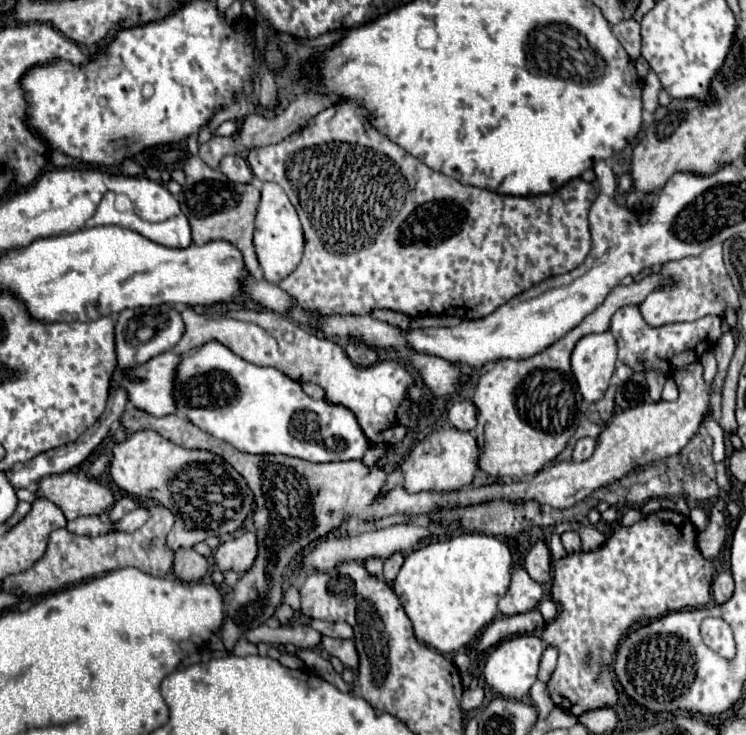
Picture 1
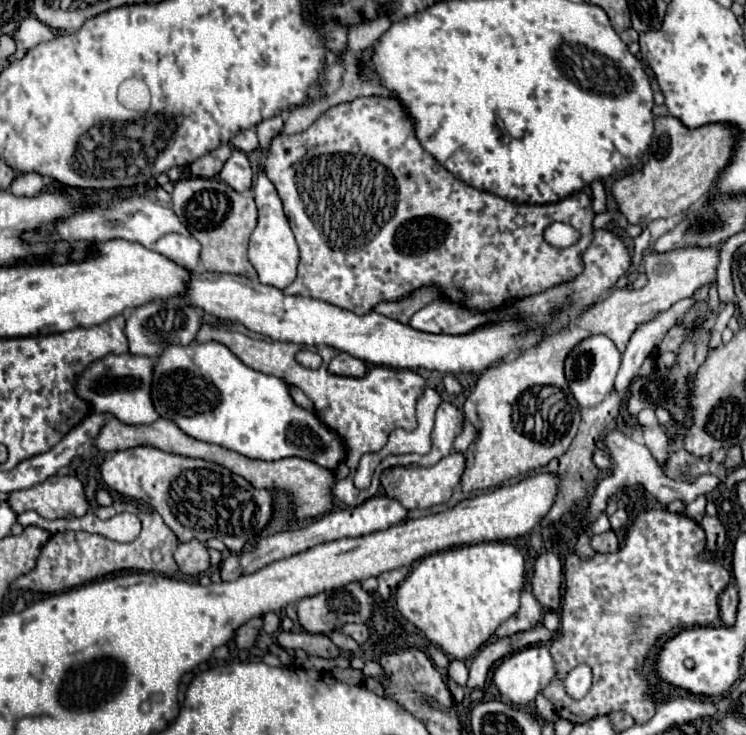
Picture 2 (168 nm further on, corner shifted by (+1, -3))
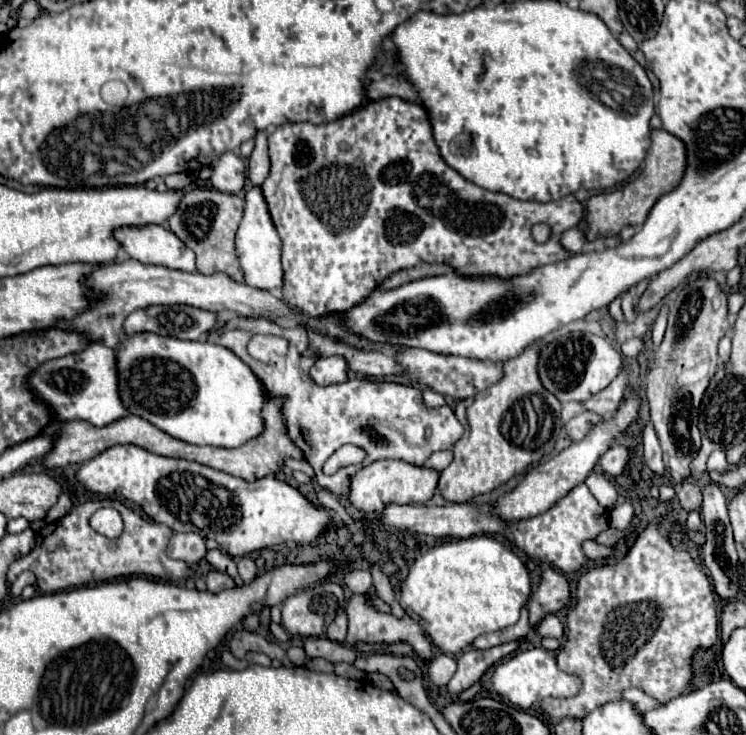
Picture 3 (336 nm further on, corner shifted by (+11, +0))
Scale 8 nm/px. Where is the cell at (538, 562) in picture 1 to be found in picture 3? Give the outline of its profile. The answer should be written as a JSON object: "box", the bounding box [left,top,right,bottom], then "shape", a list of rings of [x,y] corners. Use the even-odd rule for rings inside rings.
{"box":[527,569,571,625],"shape":[[[545,569],[527,603],[531,625],[537,625],[549,613],[557,613],[563,605],[569,603],[569,599],[571,591],[565,575],[555,569]]]}

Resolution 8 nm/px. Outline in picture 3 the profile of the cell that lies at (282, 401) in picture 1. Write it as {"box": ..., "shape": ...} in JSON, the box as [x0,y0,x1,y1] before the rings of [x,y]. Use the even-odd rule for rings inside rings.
{"box":[117,333,267,449],"shape":[[[137,333],[127,337],[123,349],[117,351],[117,369],[121,399],[129,411],[157,425],[171,437],[193,445],[233,449],[245,445],[245,441],[253,441],[253,437],[259,437],[261,429],[265,429],[261,409],[267,403],[267,395],[259,377],[233,351],[221,345],[207,341],[181,341],[155,333]]]}

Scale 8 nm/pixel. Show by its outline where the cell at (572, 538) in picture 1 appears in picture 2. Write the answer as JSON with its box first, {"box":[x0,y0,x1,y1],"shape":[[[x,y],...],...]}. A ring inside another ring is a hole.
{"box":[575,532,595,558],"shape":[[[583,532],[577,540],[577,546],[575,546],[575,552],[583,558],[591,558],[595,554],[595,550],[591,548],[591,534],[589,532]]]}

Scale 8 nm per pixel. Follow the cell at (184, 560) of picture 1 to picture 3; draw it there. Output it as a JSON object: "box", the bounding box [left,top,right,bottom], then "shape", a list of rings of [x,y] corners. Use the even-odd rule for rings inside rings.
{"box":[167,533,205,565],"shape":[[[175,533],[167,545],[167,555],[171,559],[185,561],[187,565],[199,563],[205,553],[205,539],[197,533]]]}

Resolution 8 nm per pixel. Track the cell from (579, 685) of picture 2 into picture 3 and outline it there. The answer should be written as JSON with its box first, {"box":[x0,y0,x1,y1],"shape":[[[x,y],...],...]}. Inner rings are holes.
{"box":[491,647,581,709],"shape":[[[541,647],[519,651],[517,655],[499,663],[493,671],[491,683],[501,697],[507,697],[513,705],[521,709],[529,709],[533,703],[539,703],[545,697],[573,697],[577,695],[577,689],[581,689],[581,679],[573,677],[573,673],[561,671],[555,665],[555,657]]]}

